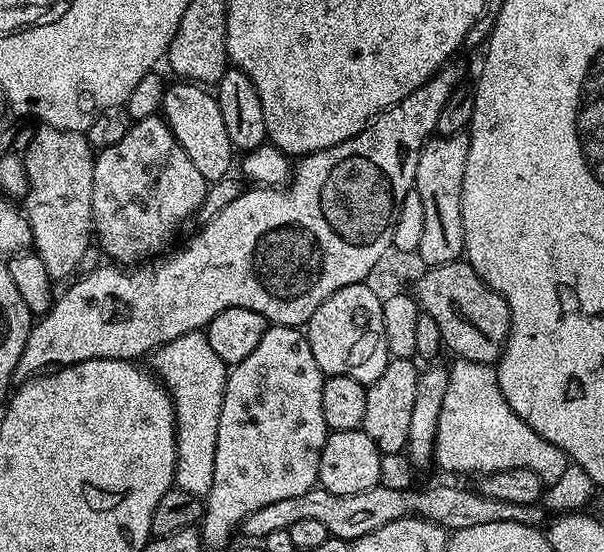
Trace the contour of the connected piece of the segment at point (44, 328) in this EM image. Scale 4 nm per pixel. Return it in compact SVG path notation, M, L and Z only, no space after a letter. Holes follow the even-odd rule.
M453 63L446 65L426 85L411 91L411 95L407 95L407 99L403 99L398 105L392 105L390 109L380 113L366 129L359 131L359 135L355 135L335 147L327 147L323 151L311 153L300 158L292 170L291 180L284 187L246 188L233 203L229 203L227 207L223 208L223 211L219 211L217 215L206 220L201 225L203 226L201 234L182 253L177 253L174 257L166 256L164 258L166 261L153 274L141 273L138 277L132 277L129 271L122 271L120 268L117 268L117 270L93 267L86 272L89 273L86 277L78 276L76 278L78 281L62 297L60 294L56 298L52 309L44 314L34 324L33 328L29 330L23 355L19 357L19 363L17 364L16 376L25 379L30 375L40 374L50 367L74 365L80 361L90 361L100 357L116 357L119 361L138 359L137 357L143 353L146 352L145 354L148 354L154 347L165 345L166 342L175 339L179 335L204 330L208 326L209 321L215 319L215 315L219 315L219 311L227 311L227 307L247 307L251 311L263 315L266 322L275 325L304 326L311 319L311 315L315 315L315 311L328 297L335 295L335 291L339 291L343 287L364 282L368 272L371 271L371 267L374 267L375 263L379 262L380 257L384 253L388 253L393 249L393 232L395 231L395 223L401 210L401 204L403 199L407 199L407 195L414 192L415 189L413 180L415 179L415 167L419 167L419 155L426 143L436 134L439 115L443 115L443 107L447 107L450 97L460 86L457 84L461 81L461 73L456 69L455 65ZM109 297L113 301L118 301L121 305L126 305L129 308L129 317L109 317Z

